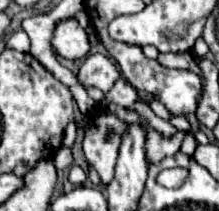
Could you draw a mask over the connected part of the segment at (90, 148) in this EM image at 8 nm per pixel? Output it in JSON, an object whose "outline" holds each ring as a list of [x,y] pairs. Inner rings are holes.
{"outline":[[[99,112],[91,118],[87,126],[87,134],[83,140],[83,152],[89,164],[97,170],[103,184],[109,184],[115,170],[119,142],[125,134],[127,124],[121,122],[111,112]]]}

